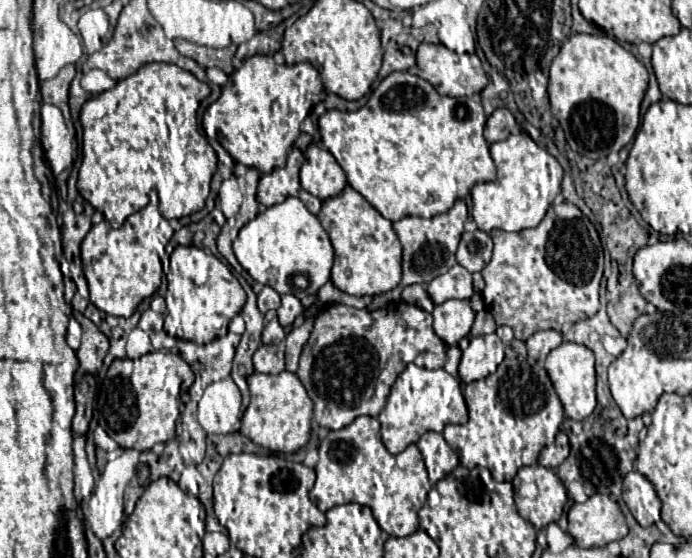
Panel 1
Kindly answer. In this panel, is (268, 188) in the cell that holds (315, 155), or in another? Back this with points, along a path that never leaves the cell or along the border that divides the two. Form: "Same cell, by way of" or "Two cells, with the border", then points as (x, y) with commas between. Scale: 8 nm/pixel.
Two cells, with the border (303, 152), (305, 160), (299, 173), (300, 184), (306, 192), (322, 201)

